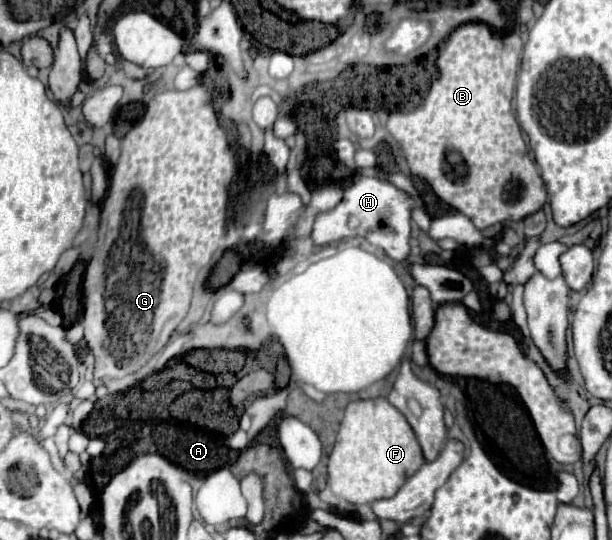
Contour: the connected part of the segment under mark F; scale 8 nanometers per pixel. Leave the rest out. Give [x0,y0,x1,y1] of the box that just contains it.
[327,398,423,504]

